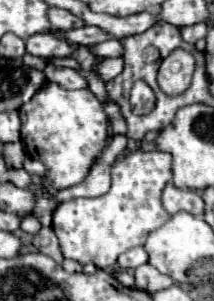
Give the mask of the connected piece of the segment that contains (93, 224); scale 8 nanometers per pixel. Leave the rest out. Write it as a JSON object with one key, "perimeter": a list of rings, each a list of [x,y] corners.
{"perimeter":[[[132,150],[120,156],[112,166],[112,186],[98,198],[74,198],[60,204],[52,216],[52,230],[60,240],[64,258],[80,264],[96,264],[108,270],[116,264],[116,258],[130,248],[144,248],[152,230],[168,222],[170,214],[160,204],[162,188],[172,180],[170,154]]]}

